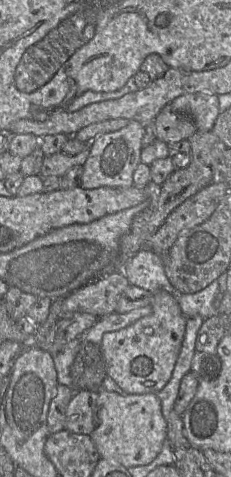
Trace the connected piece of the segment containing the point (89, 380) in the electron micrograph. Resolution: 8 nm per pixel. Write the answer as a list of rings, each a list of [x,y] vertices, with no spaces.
[[[82,342],[71,367],[71,376],[77,390],[99,392],[107,376],[100,346],[92,342]]]

